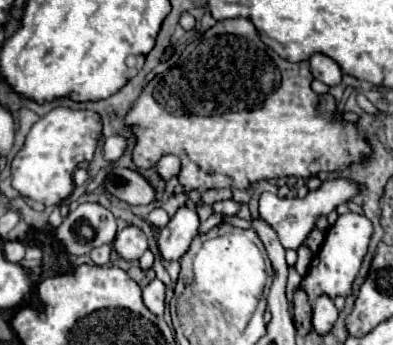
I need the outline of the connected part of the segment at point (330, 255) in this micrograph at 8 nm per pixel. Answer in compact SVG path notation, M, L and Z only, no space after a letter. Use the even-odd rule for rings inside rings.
M348 212L348 214L338 216L336 224L328 228L326 240L324 240L322 248L318 250L318 256L312 258L306 276L302 278L302 282L298 286L300 290L304 290L308 294L310 302L314 302L322 294L330 296L332 300L336 296L344 296L346 298L346 296L352 294L352 284L354 284L354 280L356 280L356 276L360 272L362 260L364 260L364 256L368 252L372 232L374 232L372 222L364 214Z

